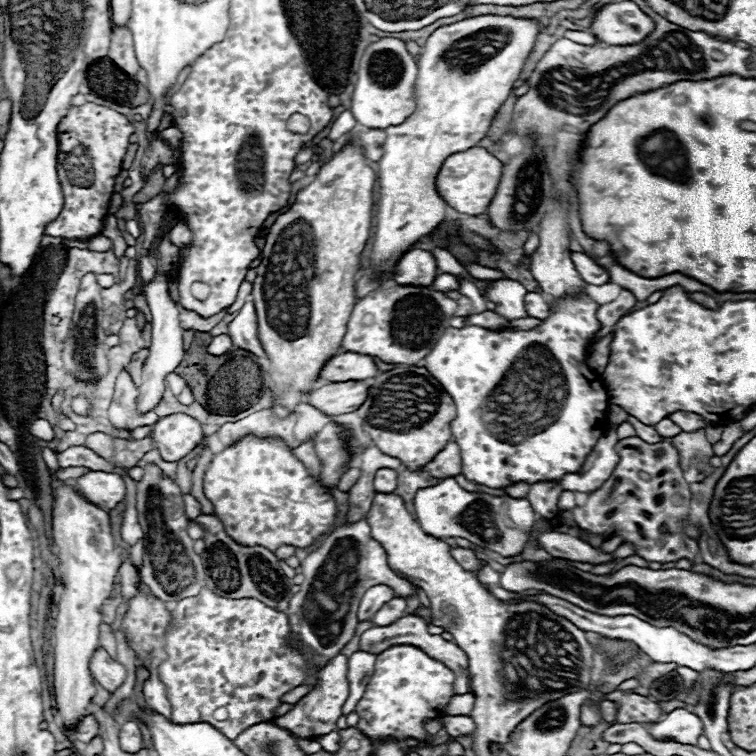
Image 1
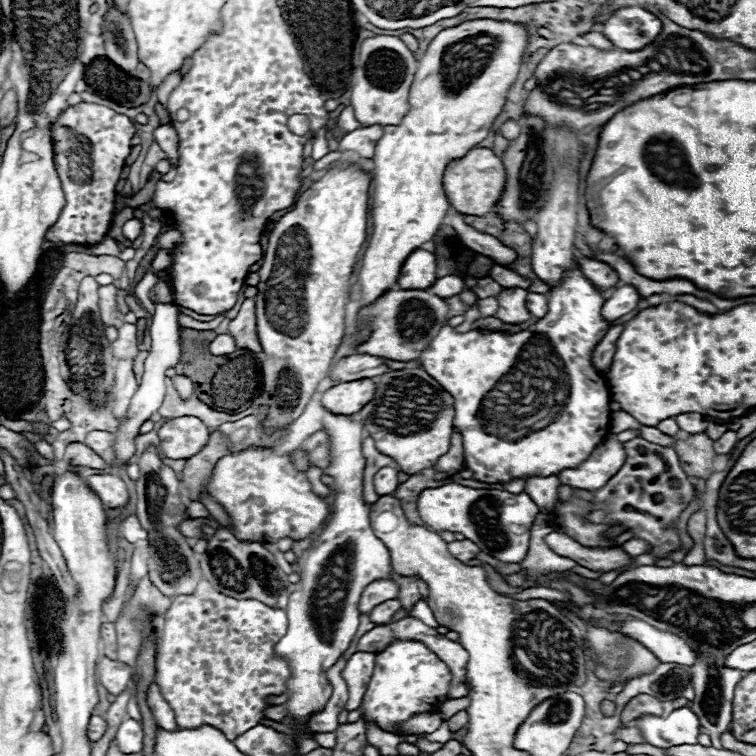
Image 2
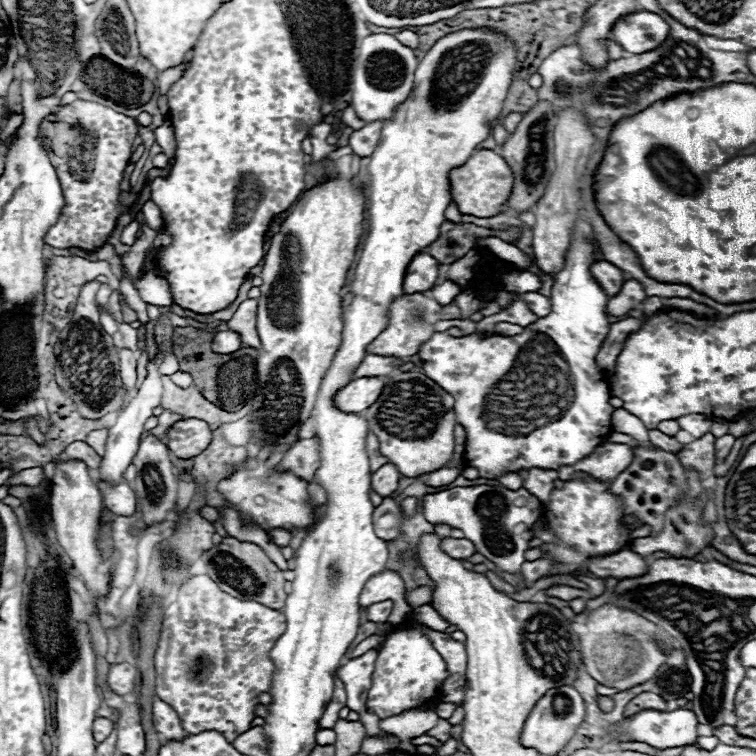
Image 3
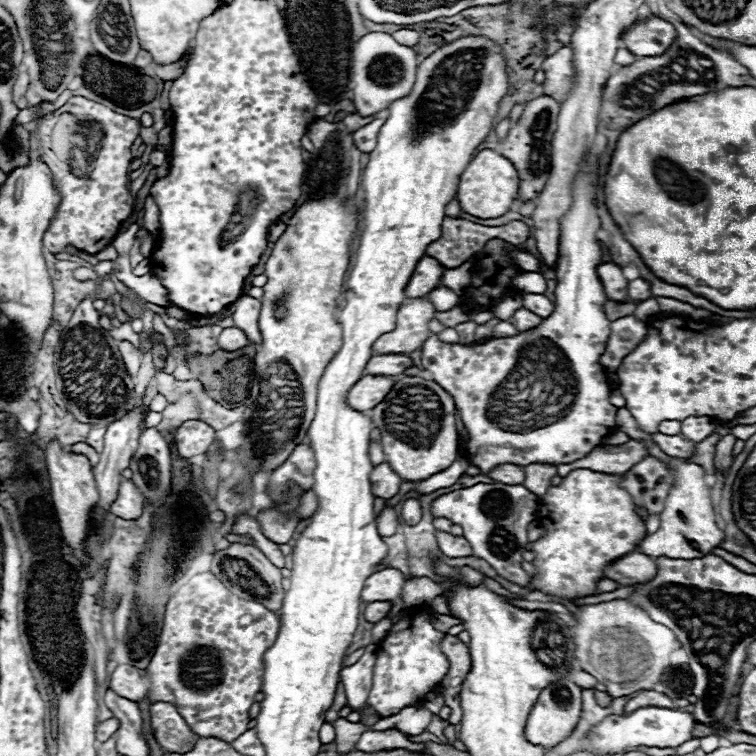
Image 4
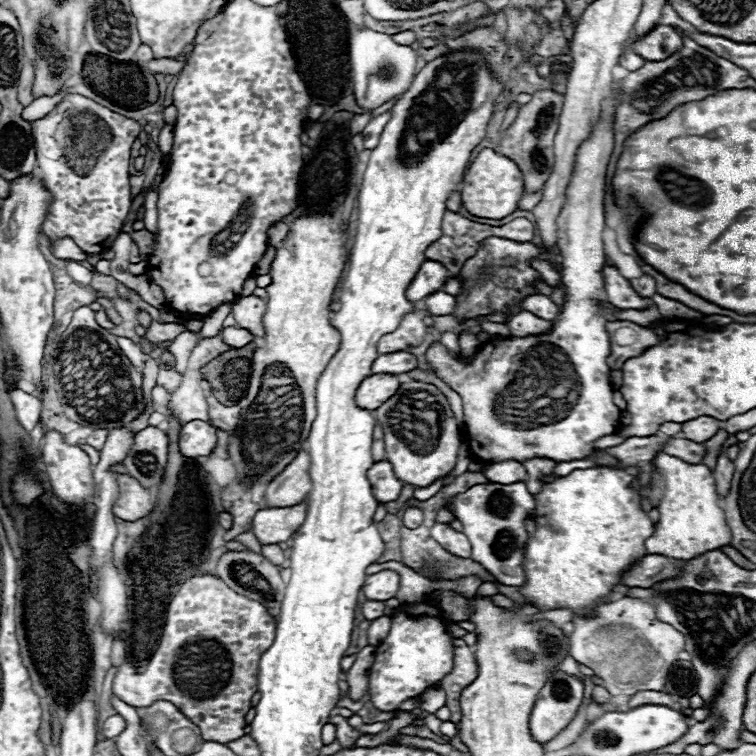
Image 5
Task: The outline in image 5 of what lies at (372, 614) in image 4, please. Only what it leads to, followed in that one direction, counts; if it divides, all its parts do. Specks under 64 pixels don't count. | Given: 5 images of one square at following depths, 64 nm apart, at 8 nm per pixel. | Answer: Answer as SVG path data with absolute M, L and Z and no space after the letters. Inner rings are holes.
M366 600L362 606L360 606L362 614L366 620L376 620L380 616L384 616L384 604L378 602L378 600Z

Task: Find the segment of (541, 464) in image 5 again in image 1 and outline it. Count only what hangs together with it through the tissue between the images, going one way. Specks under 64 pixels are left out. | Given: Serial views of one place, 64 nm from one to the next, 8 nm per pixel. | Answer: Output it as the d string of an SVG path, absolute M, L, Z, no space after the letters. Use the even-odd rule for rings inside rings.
M548 480L548 482L536 482L528 490L528 500L538 516L544 518L554 518L558 514L558 496L562 488L558 482Z

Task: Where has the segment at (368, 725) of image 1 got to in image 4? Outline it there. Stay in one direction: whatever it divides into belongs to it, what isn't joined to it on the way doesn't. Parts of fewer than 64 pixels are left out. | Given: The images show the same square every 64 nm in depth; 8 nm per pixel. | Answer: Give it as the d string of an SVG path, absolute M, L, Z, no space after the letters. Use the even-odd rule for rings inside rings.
M408 608L406 614L392 624L390 634L378 644L368 706L380 716L392 716L406 706L416 706L428 692L432 692L450 668L448 658L440 648L442 638L444 632L432 626L428 608Z

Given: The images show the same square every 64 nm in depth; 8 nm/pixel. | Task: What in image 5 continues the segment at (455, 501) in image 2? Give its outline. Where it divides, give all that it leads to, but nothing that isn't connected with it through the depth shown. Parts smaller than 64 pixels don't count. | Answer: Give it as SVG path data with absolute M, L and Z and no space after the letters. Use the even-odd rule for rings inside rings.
M478 484L468 492L450 498L448 504L454 510L454 516L464 524L464 534L472 546L470 558L480 562L500 584L522 586L526 580L522 568L522 550L528 536L524 520L534 512L534 496L526 490L526 484Z

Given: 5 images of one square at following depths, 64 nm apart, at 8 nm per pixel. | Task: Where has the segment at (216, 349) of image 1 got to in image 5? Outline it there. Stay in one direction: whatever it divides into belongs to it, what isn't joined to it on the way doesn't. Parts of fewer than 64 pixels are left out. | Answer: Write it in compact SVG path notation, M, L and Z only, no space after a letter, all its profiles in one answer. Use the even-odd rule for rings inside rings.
M236 326L222 328L222 336L224 336L224 342L232 348L242 348L254 340L254 336L246 328L236 328Z

